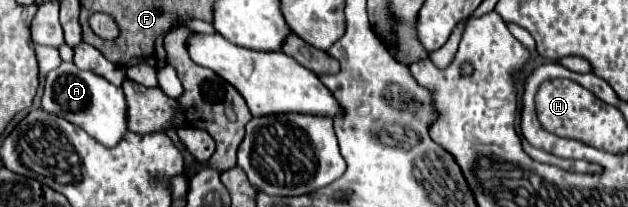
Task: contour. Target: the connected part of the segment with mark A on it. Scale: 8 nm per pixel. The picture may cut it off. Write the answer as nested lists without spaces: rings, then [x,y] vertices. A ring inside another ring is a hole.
[[[62,63],[58,69],[48,73],[42,107],[44,111],[78,125],[106,147],[114,147],[128,133],[128,105],[124,91],[90,71],[80,71],[74,63]]]

